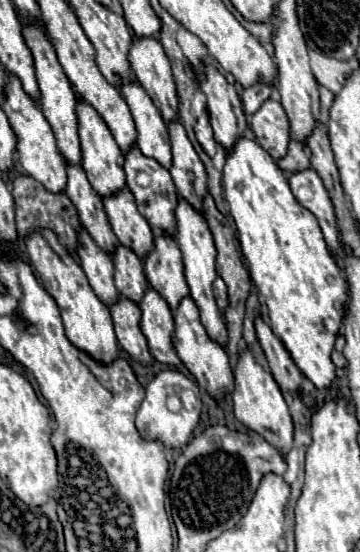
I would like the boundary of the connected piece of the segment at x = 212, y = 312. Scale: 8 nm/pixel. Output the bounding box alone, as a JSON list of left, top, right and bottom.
[176,199,228,347]

